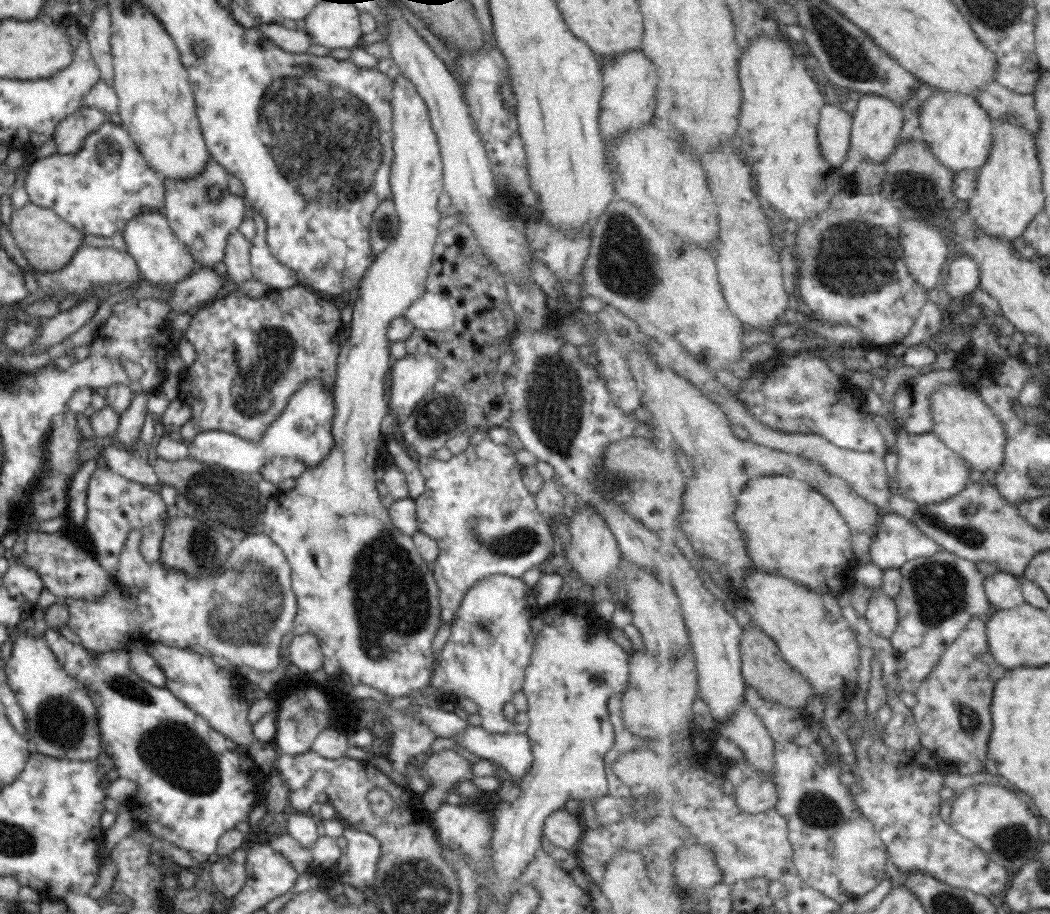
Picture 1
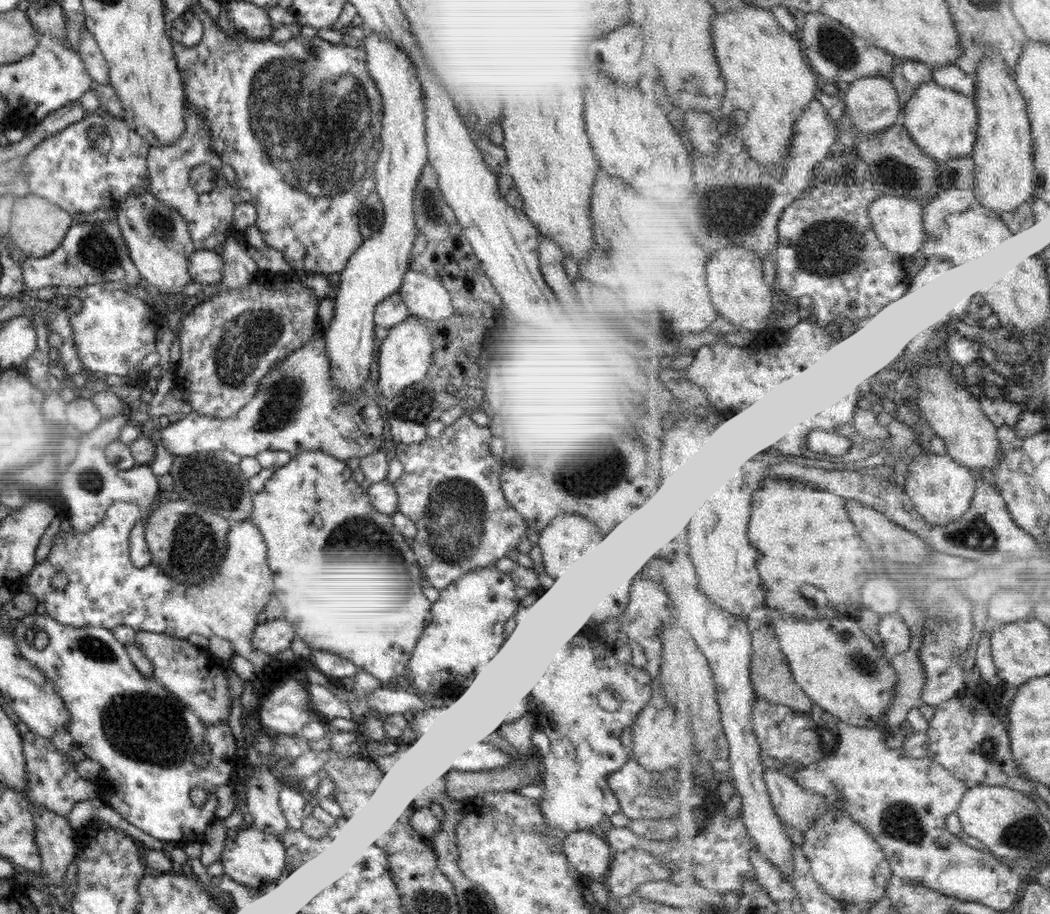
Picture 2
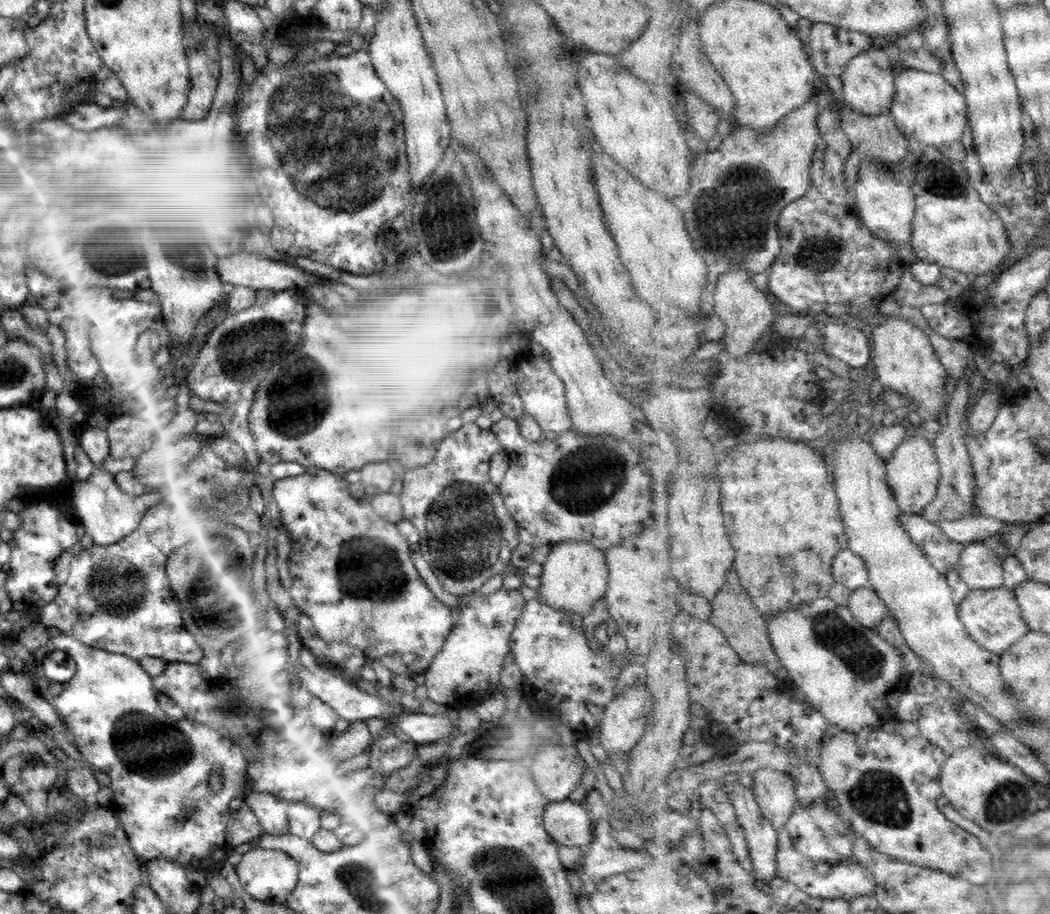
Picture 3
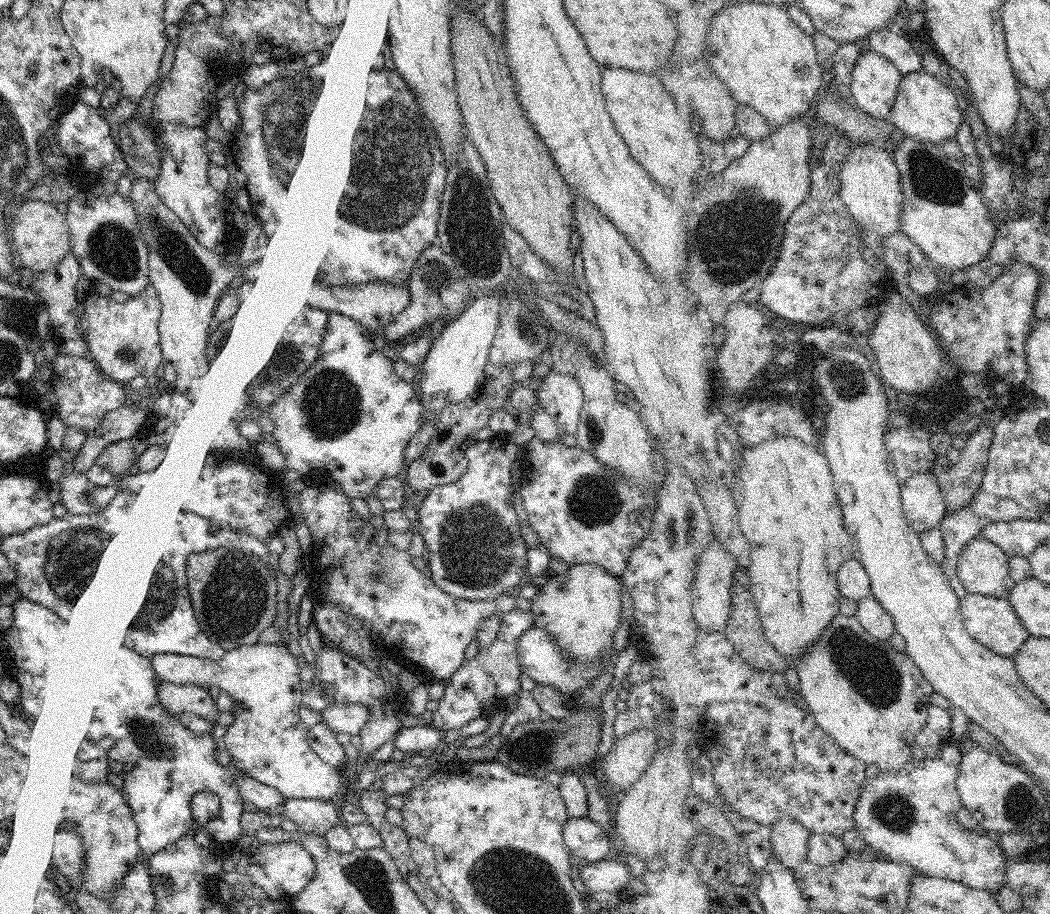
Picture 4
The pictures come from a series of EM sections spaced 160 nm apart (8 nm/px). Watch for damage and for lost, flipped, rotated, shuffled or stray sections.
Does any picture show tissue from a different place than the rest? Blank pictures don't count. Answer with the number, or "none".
none

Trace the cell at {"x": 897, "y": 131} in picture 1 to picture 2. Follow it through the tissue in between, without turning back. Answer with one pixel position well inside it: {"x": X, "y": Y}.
{"x": 874, "y": 104}

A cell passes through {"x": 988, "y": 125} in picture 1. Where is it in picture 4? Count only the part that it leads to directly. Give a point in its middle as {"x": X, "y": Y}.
{"x": 925, "y": 109}

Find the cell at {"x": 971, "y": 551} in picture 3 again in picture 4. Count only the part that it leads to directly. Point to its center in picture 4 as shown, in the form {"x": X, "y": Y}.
{"x": 985, "y": 566}

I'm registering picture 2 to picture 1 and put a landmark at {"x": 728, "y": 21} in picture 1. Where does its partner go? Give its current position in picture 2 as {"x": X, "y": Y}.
{"x": 716, "y": 7}

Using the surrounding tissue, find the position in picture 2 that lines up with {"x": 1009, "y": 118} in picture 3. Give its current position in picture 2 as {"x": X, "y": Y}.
{"x": 1010, "y": 123}

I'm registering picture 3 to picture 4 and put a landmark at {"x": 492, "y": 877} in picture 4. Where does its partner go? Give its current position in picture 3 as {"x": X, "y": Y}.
{"x": 473, "y": 863}

